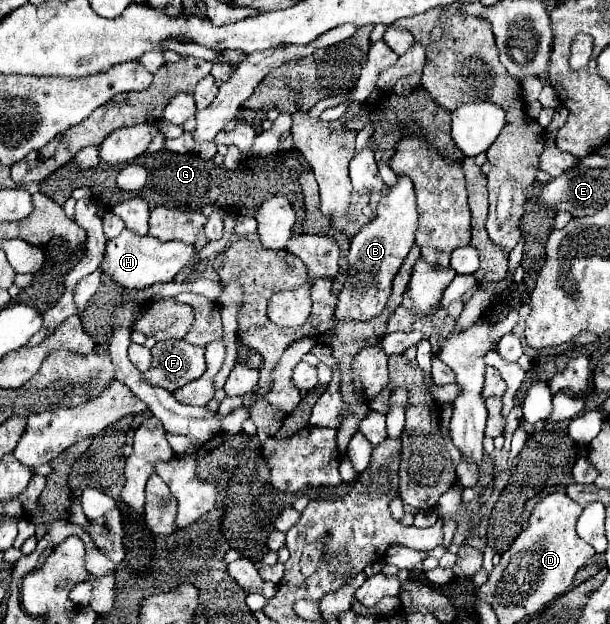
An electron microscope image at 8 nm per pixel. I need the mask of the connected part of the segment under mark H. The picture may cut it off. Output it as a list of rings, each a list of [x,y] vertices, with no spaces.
[[[123,230],[117,238],[107,244],[107,262],[103,272],[109,274],[119,286],[125,288],[147,288],[157,282],[169,282],[175,274],[191,264],[197,256],[197,248],[183,242],[159,242],[153,236],[137,236],[131,230]]]

